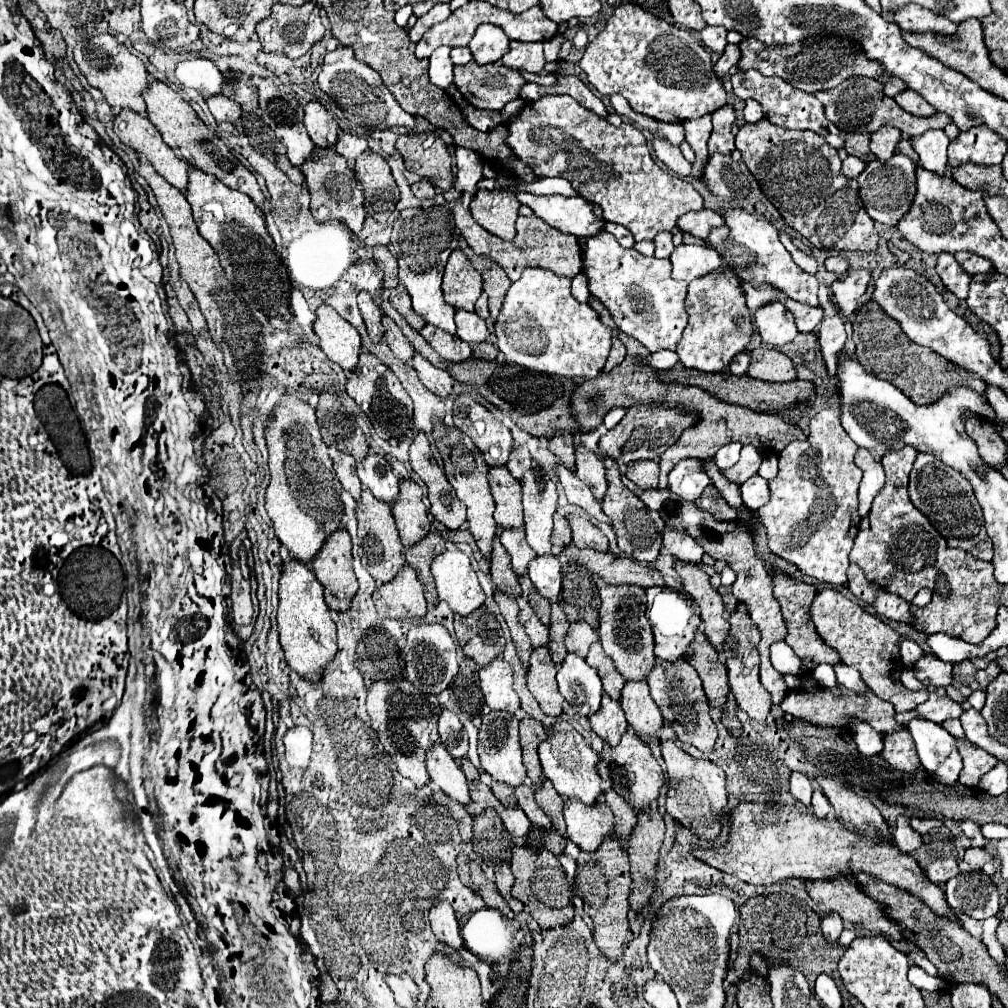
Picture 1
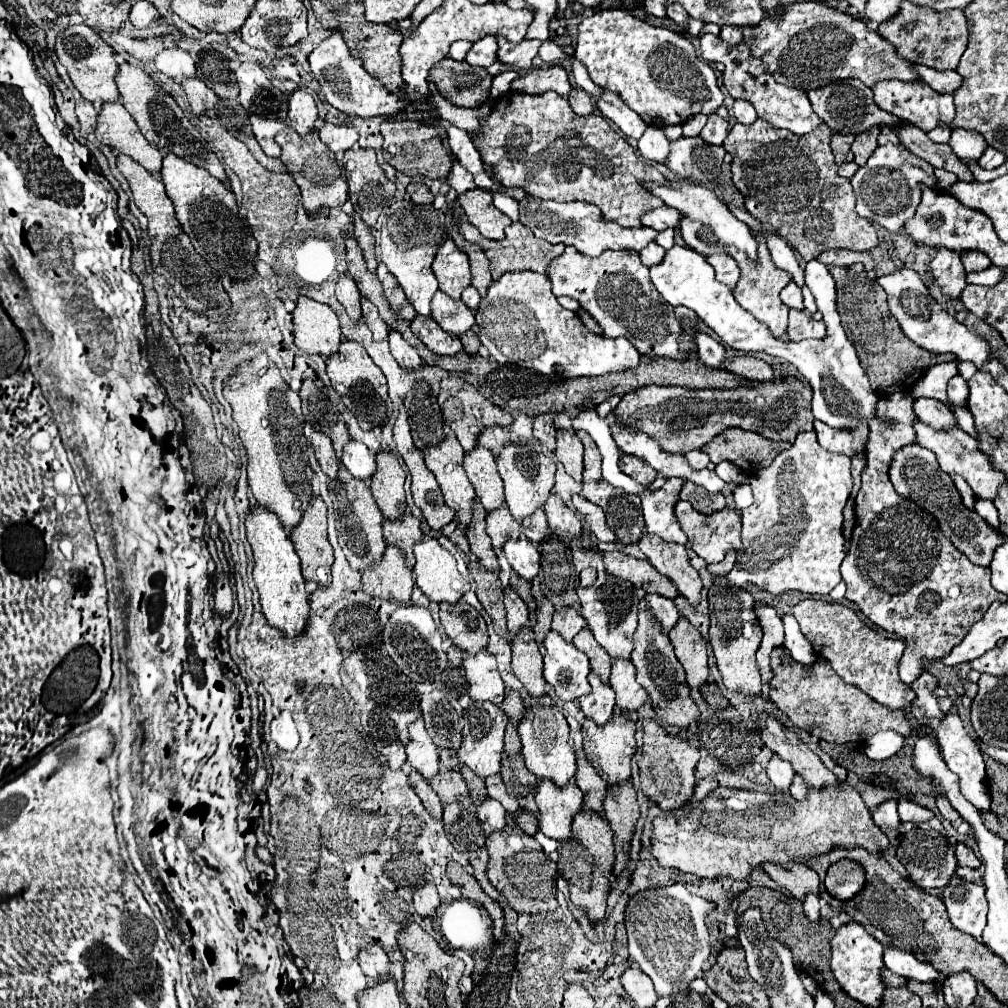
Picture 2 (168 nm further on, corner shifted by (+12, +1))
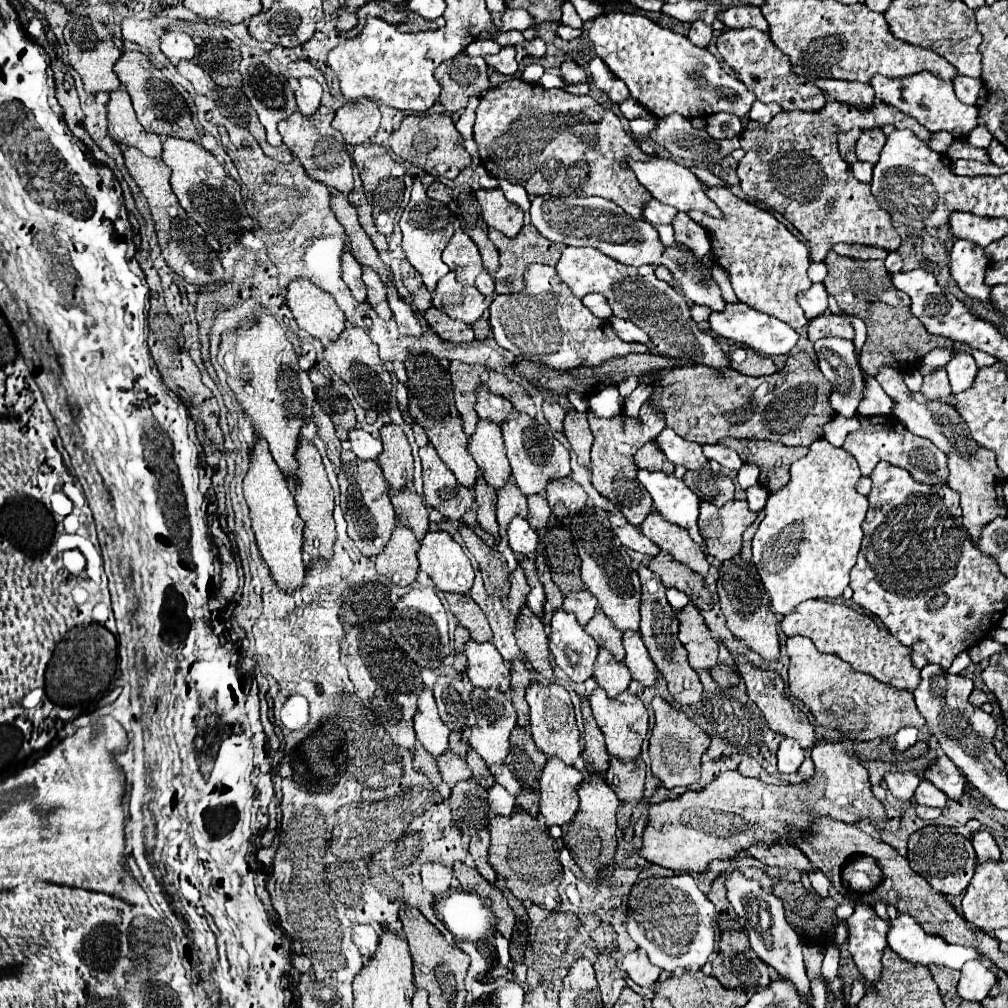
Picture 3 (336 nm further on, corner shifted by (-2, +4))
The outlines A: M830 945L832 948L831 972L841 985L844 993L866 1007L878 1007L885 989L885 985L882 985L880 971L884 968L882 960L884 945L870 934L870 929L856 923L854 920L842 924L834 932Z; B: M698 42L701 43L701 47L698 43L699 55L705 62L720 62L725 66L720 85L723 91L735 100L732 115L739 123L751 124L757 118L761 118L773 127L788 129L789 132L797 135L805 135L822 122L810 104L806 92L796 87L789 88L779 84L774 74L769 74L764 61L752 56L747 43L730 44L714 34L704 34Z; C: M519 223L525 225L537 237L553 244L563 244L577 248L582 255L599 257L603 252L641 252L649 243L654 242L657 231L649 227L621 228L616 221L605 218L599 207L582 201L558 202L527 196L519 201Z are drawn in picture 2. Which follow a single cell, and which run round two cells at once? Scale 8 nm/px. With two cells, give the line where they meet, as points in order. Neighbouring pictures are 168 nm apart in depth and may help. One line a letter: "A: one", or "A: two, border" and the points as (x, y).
A: one
B: two, border (735, 100), (737, 98), (746, 100), (756, 110), (758, 117)
C: one

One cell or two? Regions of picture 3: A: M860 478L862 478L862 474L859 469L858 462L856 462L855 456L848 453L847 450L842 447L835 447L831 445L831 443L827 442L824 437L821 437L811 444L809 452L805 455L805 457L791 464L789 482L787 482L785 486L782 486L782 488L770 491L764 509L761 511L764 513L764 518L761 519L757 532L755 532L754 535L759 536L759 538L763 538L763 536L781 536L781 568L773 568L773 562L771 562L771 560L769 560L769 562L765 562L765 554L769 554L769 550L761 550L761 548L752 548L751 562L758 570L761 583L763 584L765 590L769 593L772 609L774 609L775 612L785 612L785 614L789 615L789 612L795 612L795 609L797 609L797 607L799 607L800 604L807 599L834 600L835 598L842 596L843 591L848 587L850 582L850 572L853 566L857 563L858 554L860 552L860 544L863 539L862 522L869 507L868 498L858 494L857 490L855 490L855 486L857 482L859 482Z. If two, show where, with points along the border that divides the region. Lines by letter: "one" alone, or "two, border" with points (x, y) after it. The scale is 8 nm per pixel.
A: one

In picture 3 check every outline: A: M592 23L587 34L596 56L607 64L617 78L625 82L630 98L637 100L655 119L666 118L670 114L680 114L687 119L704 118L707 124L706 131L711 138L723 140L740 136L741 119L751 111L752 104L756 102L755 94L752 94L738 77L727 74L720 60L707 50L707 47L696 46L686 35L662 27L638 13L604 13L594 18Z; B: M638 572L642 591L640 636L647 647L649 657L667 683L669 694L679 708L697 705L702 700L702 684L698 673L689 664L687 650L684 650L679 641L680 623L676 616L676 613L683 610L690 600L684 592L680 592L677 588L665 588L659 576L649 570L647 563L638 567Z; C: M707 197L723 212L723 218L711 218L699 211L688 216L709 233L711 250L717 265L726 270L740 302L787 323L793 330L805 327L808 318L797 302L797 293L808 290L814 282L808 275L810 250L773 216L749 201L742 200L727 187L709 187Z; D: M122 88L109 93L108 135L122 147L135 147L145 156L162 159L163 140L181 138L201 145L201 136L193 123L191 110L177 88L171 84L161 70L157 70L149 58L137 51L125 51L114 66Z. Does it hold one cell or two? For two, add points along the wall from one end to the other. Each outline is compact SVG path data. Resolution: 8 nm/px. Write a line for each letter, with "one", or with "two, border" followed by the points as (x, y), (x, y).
A: two, border (705, 118), (711, 113), (727, 112), (740, 119)
B: two, border (668, 589), (665, 592), (665, 597), (676, 612)
C: one
D: two, border (122, 88), (128, 93), (138, 122), (162, 140)

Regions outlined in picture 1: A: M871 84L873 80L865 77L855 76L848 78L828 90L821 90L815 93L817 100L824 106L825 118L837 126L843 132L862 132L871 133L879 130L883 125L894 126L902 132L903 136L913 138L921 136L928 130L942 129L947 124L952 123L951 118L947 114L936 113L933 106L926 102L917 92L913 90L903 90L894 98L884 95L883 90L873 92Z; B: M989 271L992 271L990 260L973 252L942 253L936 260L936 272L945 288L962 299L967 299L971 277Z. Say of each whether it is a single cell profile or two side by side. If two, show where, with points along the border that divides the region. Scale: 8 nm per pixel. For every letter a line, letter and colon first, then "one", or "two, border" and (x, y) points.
A: two, border (894, 98), (894, 101), (902, 109), (918, 117), (935, 113)
B: two, border (954, 254), (953, 257), (958, 265), (971, 276)

